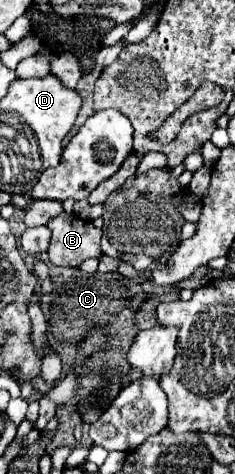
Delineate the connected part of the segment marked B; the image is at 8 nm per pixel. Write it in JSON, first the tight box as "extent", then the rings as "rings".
{"extent":[48,213,102,267],"rings":[[[62,213],[48,221],[52,231],[48,259],[52,265],[78,267],[88,257],[102,255],[100,237],[102,231],[92,225],[92,221],[84,221],[74,213]]]}

